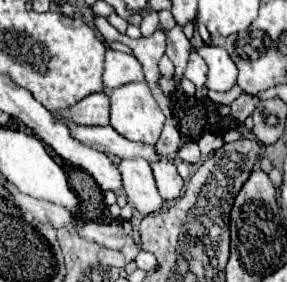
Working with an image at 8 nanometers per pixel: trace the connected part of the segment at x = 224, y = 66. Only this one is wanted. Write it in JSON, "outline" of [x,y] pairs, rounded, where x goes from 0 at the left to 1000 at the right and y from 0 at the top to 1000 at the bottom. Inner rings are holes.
{"outline":[[[711,163],[711,170],[676,170],[704,191],[704,206],[725,227],[725,291],[718,312],[753,319],[753,326],[787,326],[815,305],[822,291],[822,227],[808,220],[801,191],[767,170],[767,163]]]}

